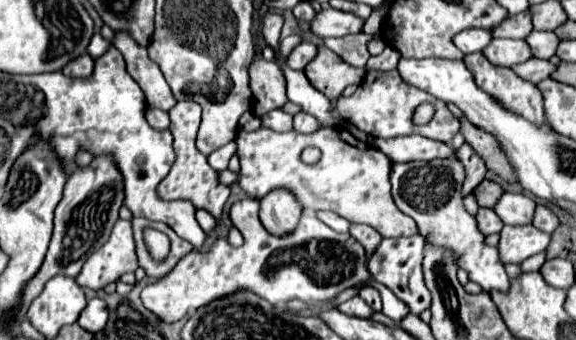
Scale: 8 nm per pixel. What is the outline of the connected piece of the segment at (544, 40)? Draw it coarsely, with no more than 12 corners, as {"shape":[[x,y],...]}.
{"shape":[[536,31],[526,37],[532,55],[550,59],[558,45],[554,33]]}

